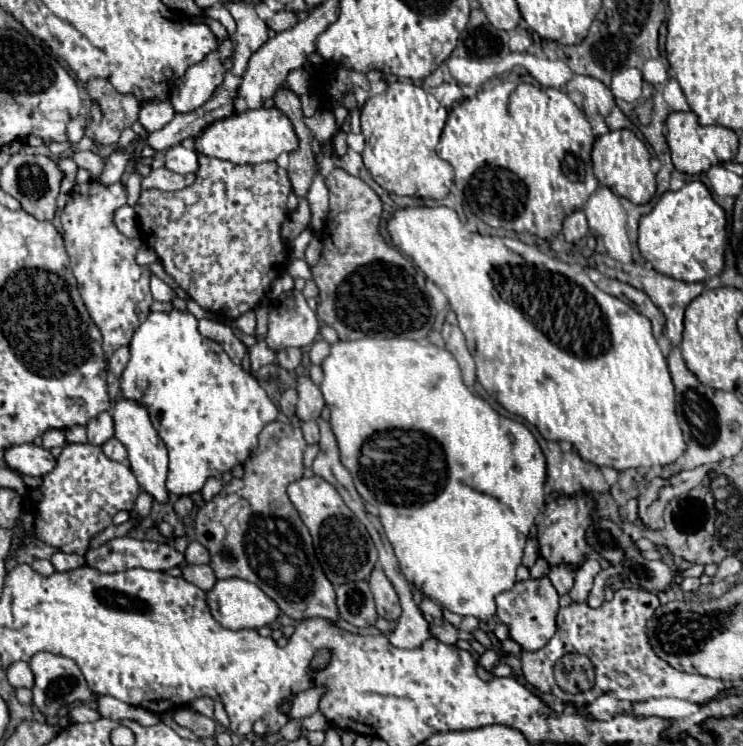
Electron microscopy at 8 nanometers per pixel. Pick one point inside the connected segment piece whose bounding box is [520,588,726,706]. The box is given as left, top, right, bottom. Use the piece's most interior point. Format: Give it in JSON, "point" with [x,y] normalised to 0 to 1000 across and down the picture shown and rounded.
{"point":[825,853]}

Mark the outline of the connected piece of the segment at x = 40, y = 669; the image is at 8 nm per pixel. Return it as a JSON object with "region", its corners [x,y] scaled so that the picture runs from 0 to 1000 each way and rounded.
{"region":[[[51,874],[40,885],[40,895],[43,895],[46,909],[48,909],[48,917],[43,922],[46,925],[46,946],[62,960],[75,960],[81,946],[92,946],[97,941],[121,941],[121,938],[135,936],[129,928],[124,928],[118,922],[108,895],[94,882],[75,879],[75,877],[67,877],[67,874]]]}

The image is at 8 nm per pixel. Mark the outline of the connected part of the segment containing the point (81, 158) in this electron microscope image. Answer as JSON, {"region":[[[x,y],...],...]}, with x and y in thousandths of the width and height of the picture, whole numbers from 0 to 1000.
{"region":[[[102,204],[97,209],[97,214],[105,220],[105,225],[116,225],[127,239],[132,239],[137,233],[140,225],[140,212],[127,206],[127,204]]]}

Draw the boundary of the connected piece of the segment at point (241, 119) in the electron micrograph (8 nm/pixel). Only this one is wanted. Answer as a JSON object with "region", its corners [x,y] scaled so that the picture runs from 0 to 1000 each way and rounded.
{"region":[[[374,145],[331,147],[299,161],[288,161],[258,188],[261,188],[261,201],[266,206],[307,214],[312,220],[366,217],[380,204],[396,204],[401,198],[401,182],[396,177],[396,169]]]}

